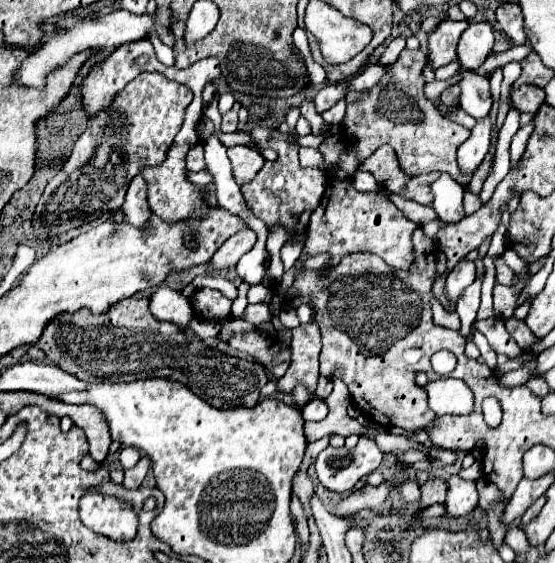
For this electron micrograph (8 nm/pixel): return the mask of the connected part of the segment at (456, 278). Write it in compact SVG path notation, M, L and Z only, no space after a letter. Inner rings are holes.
M467 261L467 263L457 263L455 269L447 275L445 281L445 297L451 305L457 305L461 293L475 281L475 263Z

